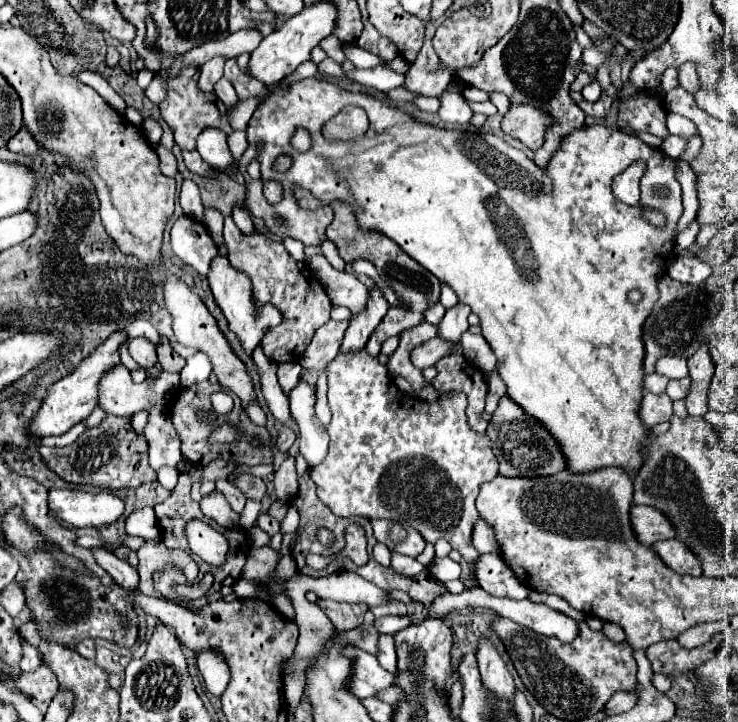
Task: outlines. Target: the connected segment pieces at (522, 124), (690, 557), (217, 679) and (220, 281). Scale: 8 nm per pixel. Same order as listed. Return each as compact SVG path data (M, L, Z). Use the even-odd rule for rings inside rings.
M514 104L502 120L502 130L536 152L544 144L544 134L552 124L554 120L548 112L526 104Z
M676 538L654 544L652 550L660 556L660 560L668 568L672 568L678 574L690 574L690 576L695 577L702 575L701 562L698 562L698 558L684 544L678 544Z
M204 650L198 654L198 670L206 682L206 688L212 696L220 696L224 692L224 684L230 680L230 668L224 656L216 650Z
M218 256L218 258L216 258L216 264L212 264L212 272L208 274L208 282L210 282L210 290L212 290L212 294L214 294L216 304L220 306L222 314L224 314L226 320L228 320L230 330L238 336L238 340L240 340L244 352L246 352L248 356L252 356L252 352L254 352L254 348L260 344L264 332L266 332L268 328L272 328L272 326L276 326L276 324L282 322L280 310L278 310L276 306L272 306L272 304L264 304L264 306L256 308L256 306L252 304L252 288L250 288L248 276L244 276L242 272L236 272L236 268L232 268L232 266L228 264L228 258L224 258L224 256Z

